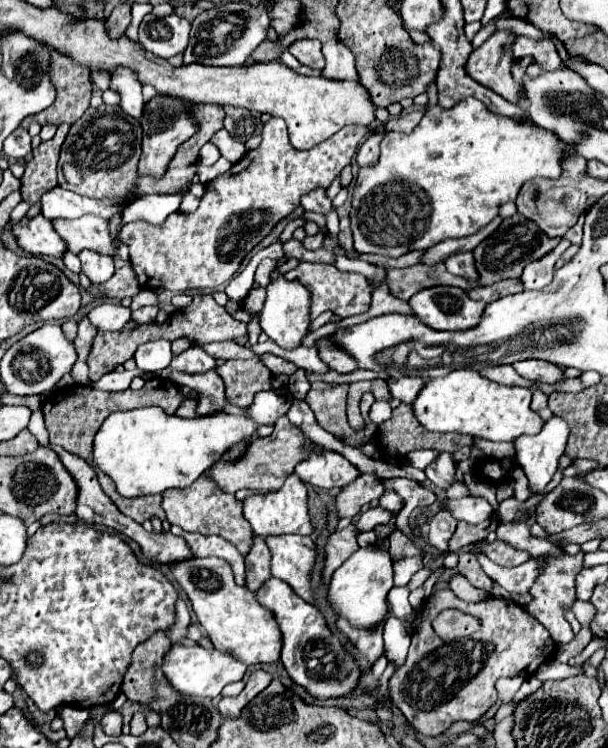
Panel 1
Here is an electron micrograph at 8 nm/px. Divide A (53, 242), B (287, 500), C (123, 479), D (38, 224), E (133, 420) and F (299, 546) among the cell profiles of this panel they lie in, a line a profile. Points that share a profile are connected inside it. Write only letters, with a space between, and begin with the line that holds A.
A D
B
C E
F

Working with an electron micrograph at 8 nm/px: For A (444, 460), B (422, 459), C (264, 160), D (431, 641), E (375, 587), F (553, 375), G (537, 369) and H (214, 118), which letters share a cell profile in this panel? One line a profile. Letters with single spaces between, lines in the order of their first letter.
A
B
C
D
E
F G
H

